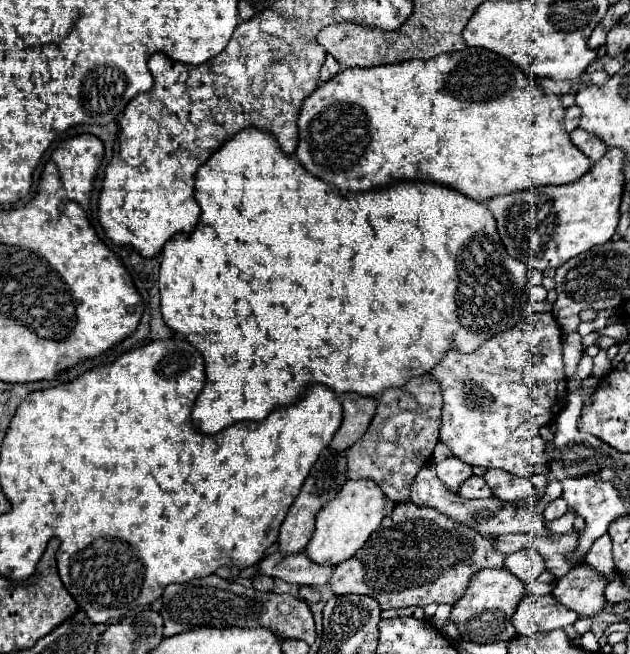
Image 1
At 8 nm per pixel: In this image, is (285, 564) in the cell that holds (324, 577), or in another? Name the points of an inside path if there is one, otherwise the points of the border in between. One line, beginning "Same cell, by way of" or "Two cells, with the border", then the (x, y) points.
Same cell, by way of (319, 576), (290, 576)

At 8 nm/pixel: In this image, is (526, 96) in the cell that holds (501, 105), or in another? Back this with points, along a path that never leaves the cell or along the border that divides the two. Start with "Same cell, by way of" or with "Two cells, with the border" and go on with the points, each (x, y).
Same cell, by way of (520, 94)

